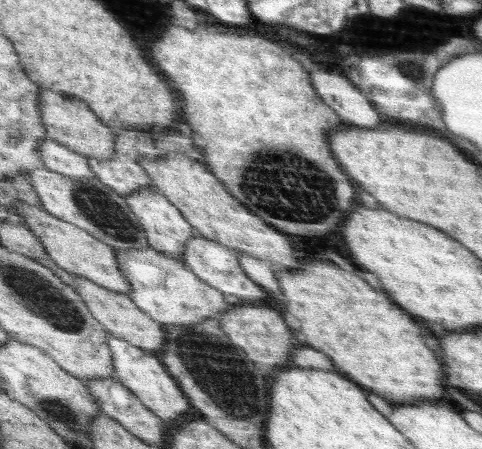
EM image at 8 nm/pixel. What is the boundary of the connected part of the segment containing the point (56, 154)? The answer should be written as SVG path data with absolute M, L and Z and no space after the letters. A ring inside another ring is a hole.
M46 138L38 144L38 154L44 166L68 178L96 178L88 167L88 159L70 148Z

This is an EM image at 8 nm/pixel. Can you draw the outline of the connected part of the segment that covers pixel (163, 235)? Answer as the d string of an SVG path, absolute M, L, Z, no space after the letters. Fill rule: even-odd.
M151 187L132 192L132 194L124 196L124 199L126 199L128 207L140 221L146 233L149 246L158 252L162 252L164 256L175 257L176 260L182 261L186 243L198 234L193 226L182 216L178 208L170 203L168 197Z

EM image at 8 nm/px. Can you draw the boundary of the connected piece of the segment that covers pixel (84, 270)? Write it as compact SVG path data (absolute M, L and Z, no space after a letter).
M14 204L15 219L21 218L26 228L31 229L33 233L42 241L44 248L50 254L50 257L55 263L72 272L73 275L82 276L86 280L92 280L94 284L108 288L112 292L124 293L126 295L132 292L132 287L128 283L128 279L124 277L124 273L118 267L116 261L116 252L111 246L100 242L95 236L86 232L83 228L78 228L75 224L70 224L56 216L52 216L42 206L34 204Z

